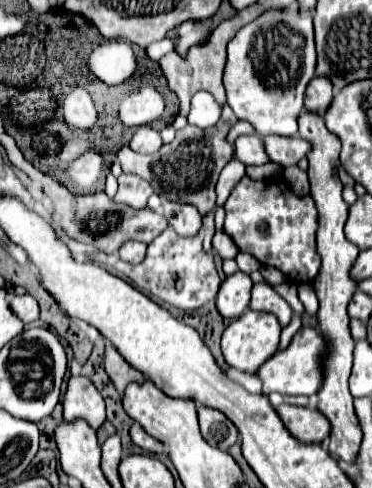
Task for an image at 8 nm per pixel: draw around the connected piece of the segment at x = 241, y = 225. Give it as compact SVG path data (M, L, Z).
M247 175L235 185L229 199L225 201L225 231L233 237L239 251L251 253L261 265L277 267L285 273L285 277L293 283L309 283L315 279L321 267L321 257L315 247L315 231L317 231L317 207L311 195L295 195L283 179L265 179L253 181Z

